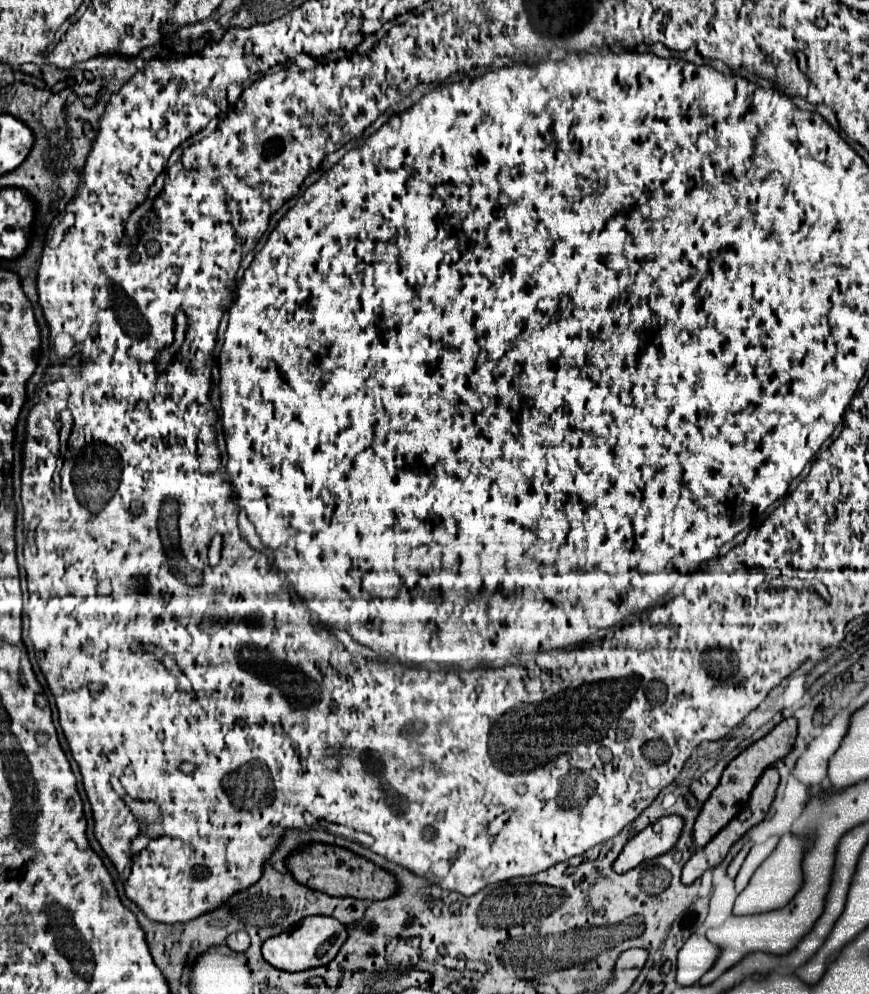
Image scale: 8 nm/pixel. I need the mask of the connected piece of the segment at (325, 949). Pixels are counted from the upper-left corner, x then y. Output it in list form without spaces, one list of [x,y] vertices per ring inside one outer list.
[[[308,916],[308,918],[300,920],[294,928],[288,928],[288,930],[280,932],[278,936],[268,938],[262,944],[262,956],[274,968],[280,968],[286,972],[300,972],[300,970],[328,964],[338,954],[338,948],[344,944],[346,936],[348,936],[346,926],[340,924],[336,918],[332,918],[332,916]]]

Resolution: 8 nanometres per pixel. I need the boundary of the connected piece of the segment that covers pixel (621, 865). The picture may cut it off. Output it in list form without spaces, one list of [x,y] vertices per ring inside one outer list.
[[[680,816],[658,818],[654,824],[648,824],[642,832],[638,832],[626,842],[620,856],[614,860],[612,870],[616,874],[622,874],[638,866],[642,860],[650,860],[654,856],[660,856],[662,852],[668,852],[676,844],[680,832],[682,832]]]

